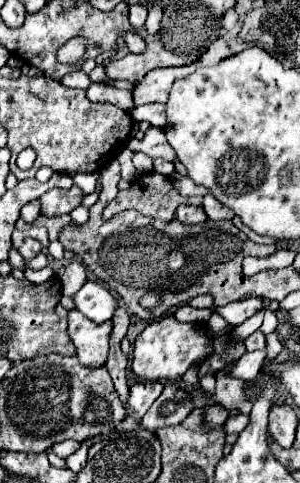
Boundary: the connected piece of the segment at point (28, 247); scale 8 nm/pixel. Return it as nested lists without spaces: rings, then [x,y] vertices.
[[[27,238],[25,242],[23,242],[23,246],[19,248],[19,254],[25,258],[25,260],[31,260],[35,254],[39,254],[43,250],[43,246],[37,242],[37,240],[33,240],[33,238]]]

